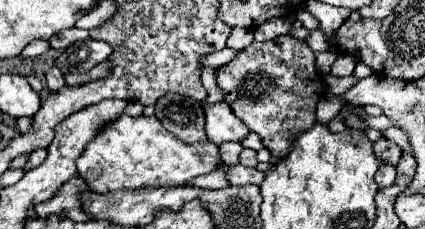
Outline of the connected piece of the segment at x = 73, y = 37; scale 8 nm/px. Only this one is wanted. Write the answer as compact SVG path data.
M70 28L70 30L64 30L64 32L58 32L56 36L52 36L50 40L50 46L56 48L56 50L64 50L68 46L72 46L76 40L84 40L88 38L88 30L82 30L82 28Z

